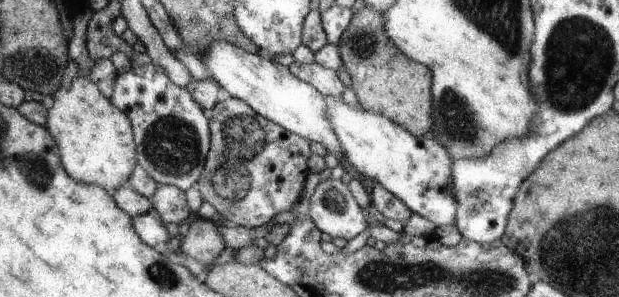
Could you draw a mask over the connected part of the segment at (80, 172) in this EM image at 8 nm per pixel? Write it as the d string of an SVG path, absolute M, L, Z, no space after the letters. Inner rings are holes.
M81 75L67 79L52 99L54 104L46 112L45 127L56 142L65 172L77 182L96 184L110 194L128 184L137 164L137 146L128 114L114 108L110 100L100 94L96 82Z

